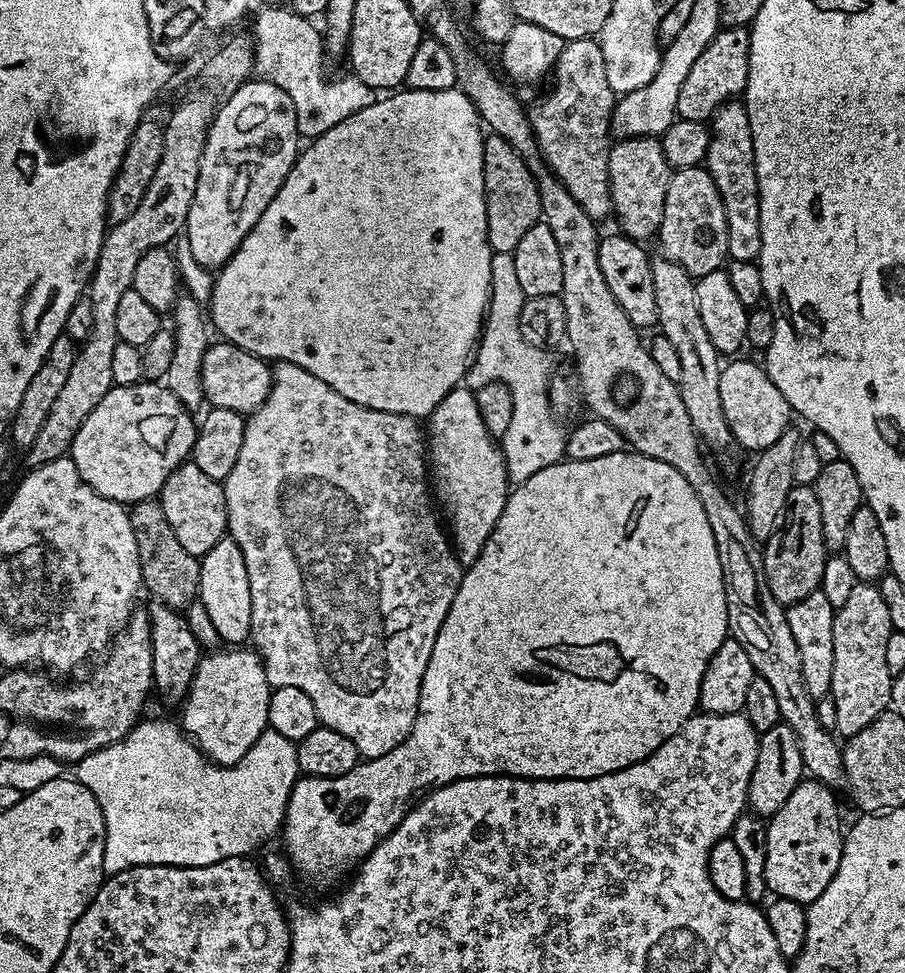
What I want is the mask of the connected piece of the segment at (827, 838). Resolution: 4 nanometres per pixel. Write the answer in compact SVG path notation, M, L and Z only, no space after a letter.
M805 778L800 785L793 790L790 798L782 802L782 810L778 810L767 821L768 833L766 834L766 882L768 892L776 898L790 898L794 902L805 906L813 904L830 886L830 878L838 870L838 862L842 858L844 842L842 839L842 828L840 832L840 808L836 805L836 794L833 789L820 780Z

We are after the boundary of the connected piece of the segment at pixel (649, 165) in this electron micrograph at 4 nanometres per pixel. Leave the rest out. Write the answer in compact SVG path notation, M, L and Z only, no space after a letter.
M626 136L617 139L608 150L608 177L612 183L612 216L620 223L619 231L637 242L648 242L660 231L666 190L673 169L668 167L659 139L654 136Z

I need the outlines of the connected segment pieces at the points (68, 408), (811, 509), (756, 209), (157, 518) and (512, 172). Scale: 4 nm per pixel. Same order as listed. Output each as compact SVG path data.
M196 92L181 100L180 105L164 124L162 159L158 161L158 170L154 170L150 186L146 186L146 194L142 194L142 202L138 202L138 210L134 210L130 218L111 225L105 231L96 269L86 289L86 298L94 310L94 326L87 340L79 345L74 367L70 370L66 383L62 385L58 398L54 398L54 406L50 406L50 415L46 417L46 423L38 433L38 438L34 438L34 446L26 450L29 469L68 456L74 442L74 434L78 434L78 426L86 422L90 410L94 410L94 406L98 406L98 402L102 402L102 398L106 398L108 391L113 388L111 359L118 343L118 302L122 299L122 294L132 288L134 269L138 266L142 254L146 254L146 250L171 245L185 231L190 202L194 202L194 190L198 186L198 166L202 162L202 150L212 120L216 116L216 109L216 102L211 93L208 95Z
M793 484L786 494L786 510L782 530L767 541L764 553L764 577L770 594L782 605L802 602L806 594L818 591L822 582L822 570L830 555L822 538L822 510L818 507L815 487L807 484Z
M739 99L729 100L710 117L710 146L706 167L718 186L728 223L728 255L733 260L759 261L762 250L760 229L760 195L754 166L754 138L750 134L750 118Z
M159 499L143 500L128 508L130 530L134 530L134 542L138 542L140 579L146 592L155 603L165 604L177 610L187 609L200 594L200 562L190 550L182 547L170 522L166 522L166 510Z
M488 134L484 137L482 150L482 178L484 179L484 197L486 198L486 234L493 252L515 252L518 242L535 224L541 223L540 188L532 172L528 169L528 162L523 160L519 152L515 152L501 136Z

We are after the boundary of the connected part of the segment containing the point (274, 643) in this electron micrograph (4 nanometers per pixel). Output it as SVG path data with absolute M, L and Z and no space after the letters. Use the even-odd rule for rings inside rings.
M277 360L272 364L270 394L264 405L245 419L238 462L234 462L234 470L230 470L228 477L222 481L228 511L227 535L238 542L238 550L242 550L242 558L246 558L246 574L250 578L250 640L255 651L260 653L269 684L273 688L294 686L304 691L310 702L314 702L314 710L318 710L320 724L350 738L364 760L390 754L390 750L394 750L394 746L401 744L410 734L418 714L422 678L426 674L426 662L430 662L430 650L434 650L434 638L438 638L438 630L464 577L464 568L456 557L456 550L430 495L426 436L421 425L419 428L416 424L419 423L415 416L358 406L358 402L342 398L338 390L330 390L322 378L314 378L314 374L302 370L302 366Z

